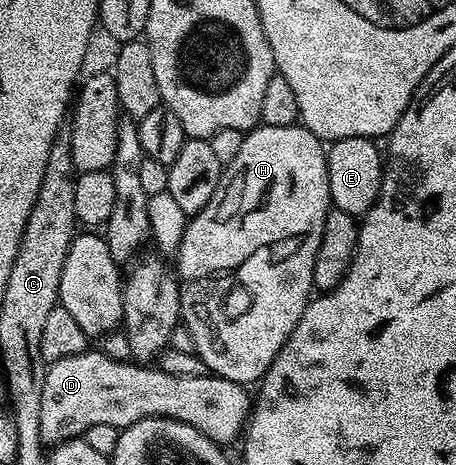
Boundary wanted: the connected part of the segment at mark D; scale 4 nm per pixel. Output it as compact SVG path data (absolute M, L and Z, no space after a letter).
M98 351L69 355L69 359L57 359L46 366L46 371L45 383L41 387L41 439L47 447L82 438L89 427L100 423L109 423L109 427L117 427L122 431L146 417L177 419L181 423L189 423L189 427L197 427L197 431L201 431L201 435L205 435L210 441L224 443L223 441L231 441L234 437L236 440L242 434L253 404L249 393L247 397L248 390L244 386L224 377L169 375L164 369L109 359Z

